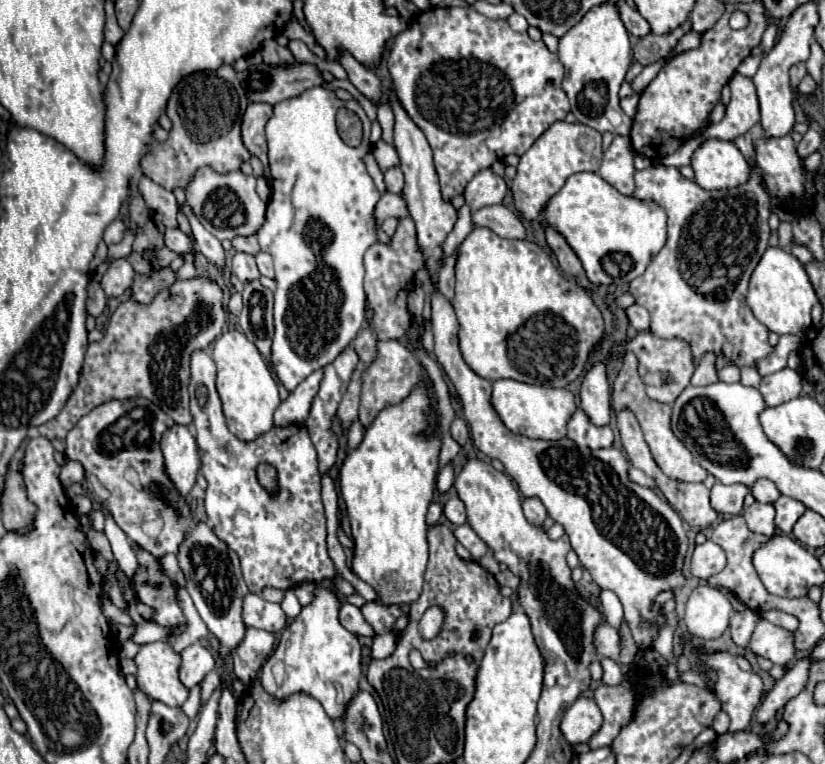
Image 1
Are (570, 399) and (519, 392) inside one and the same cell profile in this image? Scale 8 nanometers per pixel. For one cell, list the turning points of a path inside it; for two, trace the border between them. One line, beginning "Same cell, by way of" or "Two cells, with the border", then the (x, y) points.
Same cell, by way of (545, 392)

